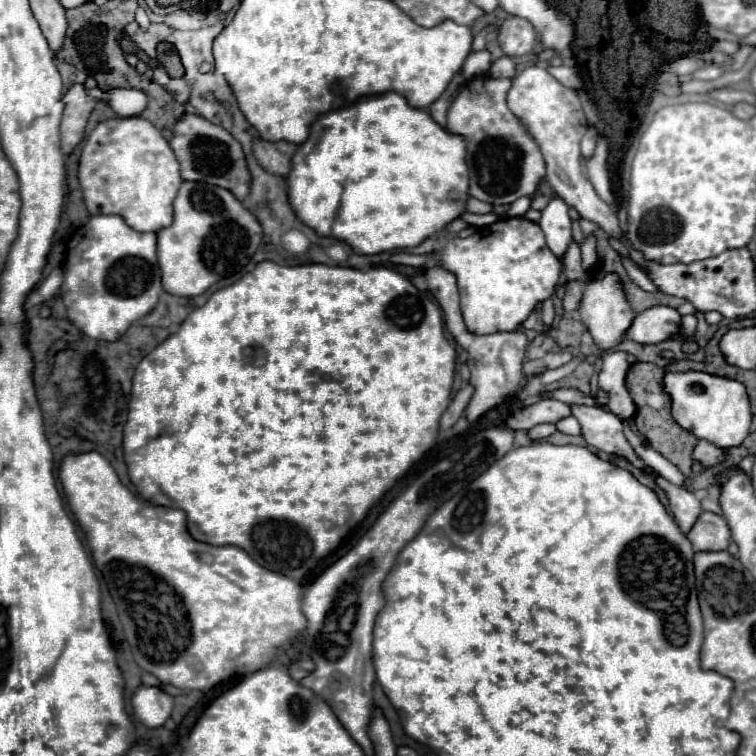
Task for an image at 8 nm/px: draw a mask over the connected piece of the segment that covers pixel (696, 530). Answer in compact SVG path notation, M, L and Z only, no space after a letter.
M702 512L696 520L696 526L688 532L688 540L692 542L694 550L726 550L730 544L730 530L728 524L720 514Z

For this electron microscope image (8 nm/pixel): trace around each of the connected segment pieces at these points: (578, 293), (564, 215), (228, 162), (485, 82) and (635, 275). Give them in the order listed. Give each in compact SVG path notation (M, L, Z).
M572 280L572 282L566 282L566 296L564 296L564 310L566 312L574 312L578 308L582 300L582 282L578 280Z
M554 198L544 210L540 218L540 228L546 236L546 244L558 258L564 256L568 242L572 240L572 228L570 228L570 216L568 206L562 198Z
M182 114L172 126L172 138L168 140L168 144L180 162L180 172L184 180L206 182L212 186L226 188L238 200L244 200L248 196L252 182L242 144L234 140L234 136L222 126L216 126L198 114Z
M480 76L468 80L448 108L446 130L466 140L466 164L470 174L468 192L492 206L508 206L522 196L534 196L536 188L546 182L546 166L536 140L508 110L506 94L510 86L510 78Z
M621 257L622 263L627 271L629 278L640 288L648 292L658 292L659 290L653 282L639 269L631 260Z

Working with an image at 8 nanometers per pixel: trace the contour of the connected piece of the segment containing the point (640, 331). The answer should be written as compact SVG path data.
M652 306L634 318L628 338L640 344L660 344L680 332L682 314L668 306Z

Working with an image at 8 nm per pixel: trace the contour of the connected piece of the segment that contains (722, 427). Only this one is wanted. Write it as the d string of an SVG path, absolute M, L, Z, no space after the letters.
M684 372L668 374L668 378L664 378L664 386L668 386L668 394L672 394L672 416L680 426L696 434L696 438L708 440L718 448L734 448L748 436L752 412L748 394L740 382L706 372Z

